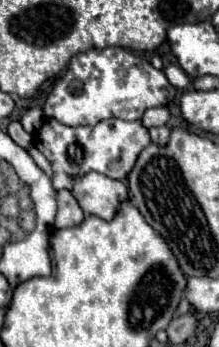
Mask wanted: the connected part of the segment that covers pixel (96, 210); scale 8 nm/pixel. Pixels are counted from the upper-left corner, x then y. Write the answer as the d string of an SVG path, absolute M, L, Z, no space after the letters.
M89 172L81 178L75 178L73 196L79 200L85 214L113 220L121 204L129 198L129 192L123 182L97 172Z

